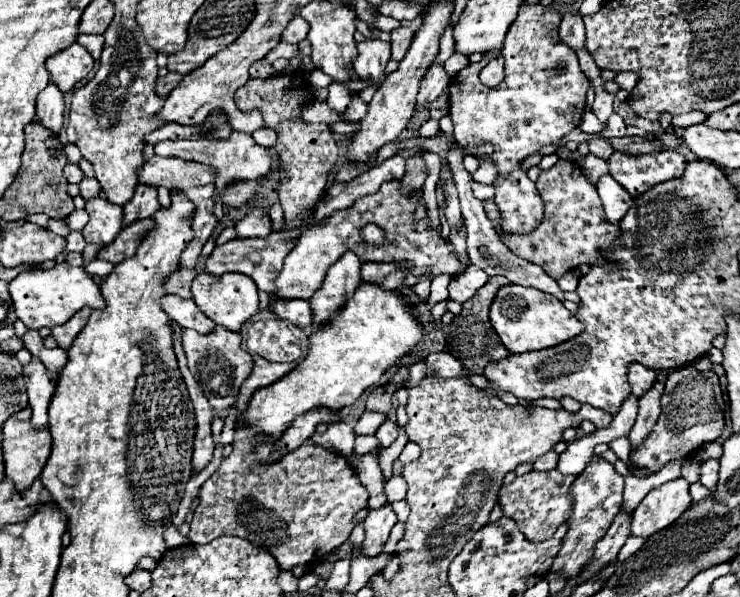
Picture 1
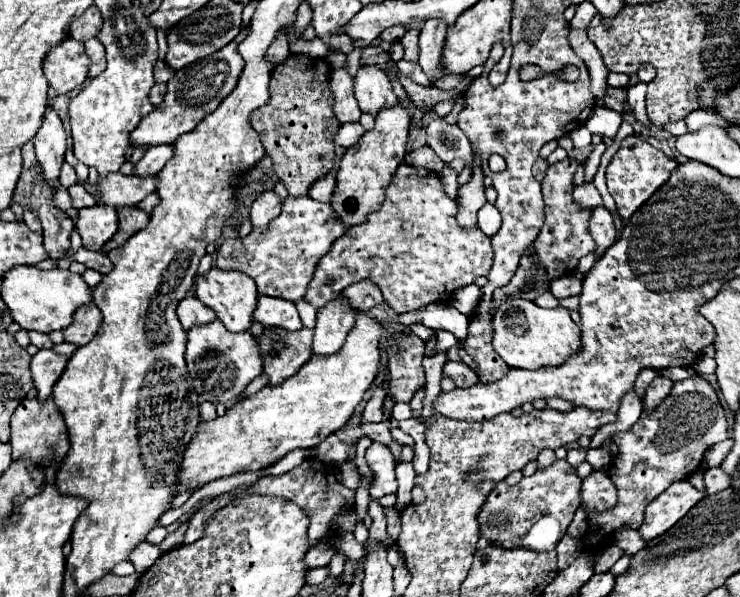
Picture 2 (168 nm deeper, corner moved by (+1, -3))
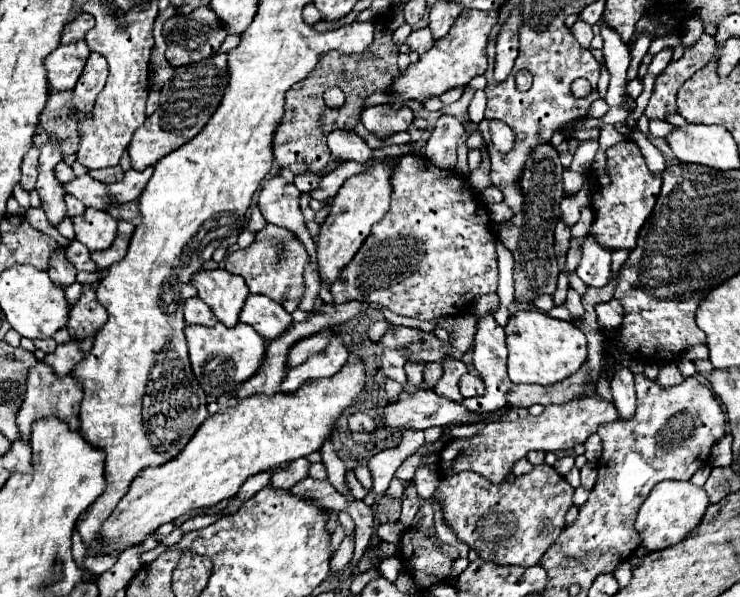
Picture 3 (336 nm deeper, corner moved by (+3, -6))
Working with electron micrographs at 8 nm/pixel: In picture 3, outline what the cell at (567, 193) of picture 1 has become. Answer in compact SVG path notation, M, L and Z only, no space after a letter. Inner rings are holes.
M588 140L588 142L580 142L576 154L574 154L574 160L572 160L572 166L570 170L574 172L586 172L594 160L594 154L598 150L598 140Z

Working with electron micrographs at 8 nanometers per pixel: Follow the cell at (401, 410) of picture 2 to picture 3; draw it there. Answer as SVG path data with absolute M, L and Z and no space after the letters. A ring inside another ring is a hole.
M408 361L405 364L405 372L407 376L406 384L403 386L405 392L416 392L420 388L423 381L424 363Z

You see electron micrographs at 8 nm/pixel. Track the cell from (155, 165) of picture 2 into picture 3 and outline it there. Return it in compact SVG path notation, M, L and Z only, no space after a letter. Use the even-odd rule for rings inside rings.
M146 168L144 172L136 172L136 170L126 172L122 182L110 184L110 198L114 198L114 202L118 202L118 204L136 200L142 194L142 190L146 188L152 172L154 172L152 168Z

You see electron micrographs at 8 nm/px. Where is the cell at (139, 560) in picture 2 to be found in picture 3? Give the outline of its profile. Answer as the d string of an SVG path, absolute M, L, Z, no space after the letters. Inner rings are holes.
M110 554L110 556L86 556L86 568L90 568L96 576L100 576L100 574L104 574L108 568L112 568L114 564L116 564L116 556L114 554Z

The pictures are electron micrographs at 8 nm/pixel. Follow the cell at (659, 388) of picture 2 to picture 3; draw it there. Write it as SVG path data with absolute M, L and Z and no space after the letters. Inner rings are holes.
M664 362L660 368L660 376L658 376L658 384L660 386L676 386L678 382L684 382L682 372L678 370L676 362Z

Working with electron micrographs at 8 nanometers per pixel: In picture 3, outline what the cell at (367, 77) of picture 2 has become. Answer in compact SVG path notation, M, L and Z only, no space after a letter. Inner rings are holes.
M388 104L368 108L362 114L362 124L368 128L368 132L376 134L376 138L380 138L380 140L388 138L390 134L408 130L412 120L414 120L414 114L410 108L394 110Z

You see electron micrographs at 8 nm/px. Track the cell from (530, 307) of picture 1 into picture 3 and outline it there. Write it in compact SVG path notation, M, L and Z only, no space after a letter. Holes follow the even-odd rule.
M522 310L510 316L506 326L508 376L512 384L556 384L574 374L588 356L586 336L572 322L550 318L538 310Z

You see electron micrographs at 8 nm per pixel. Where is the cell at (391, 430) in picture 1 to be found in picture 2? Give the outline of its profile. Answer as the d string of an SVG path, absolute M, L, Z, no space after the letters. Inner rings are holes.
M362 423L362 429L366 435L372 437L372 441L378 441L378 443L384 443L388 445L392 441L392 435L390 435L390 429L386 423Z

